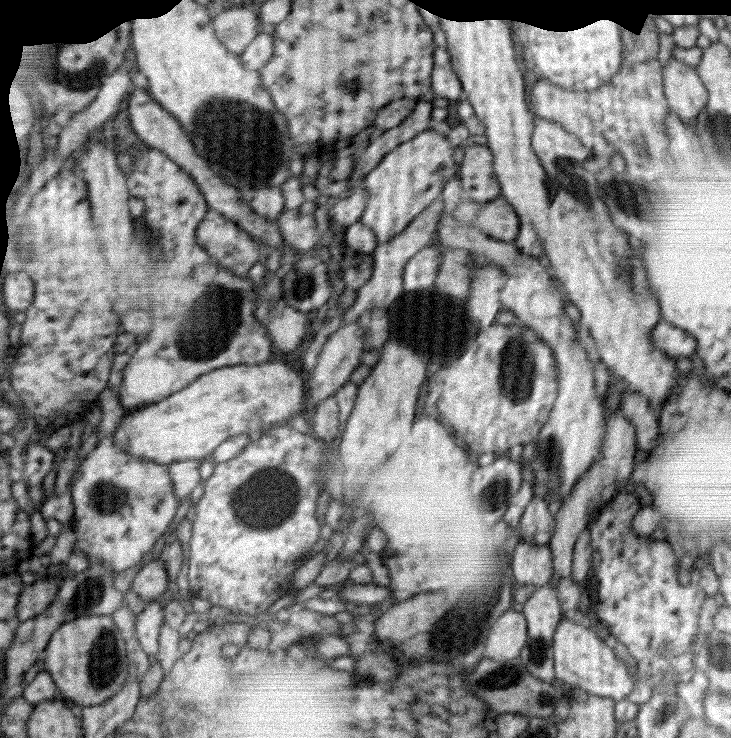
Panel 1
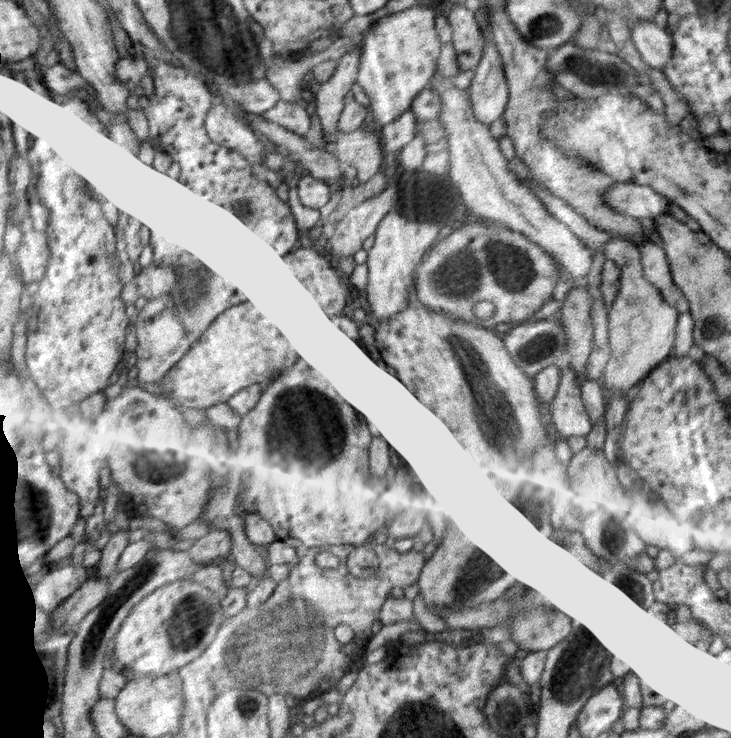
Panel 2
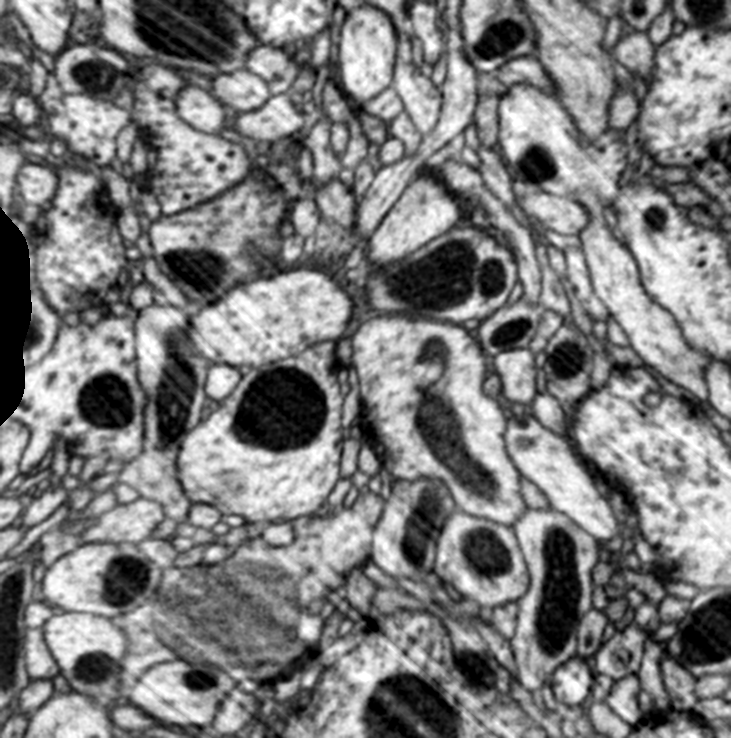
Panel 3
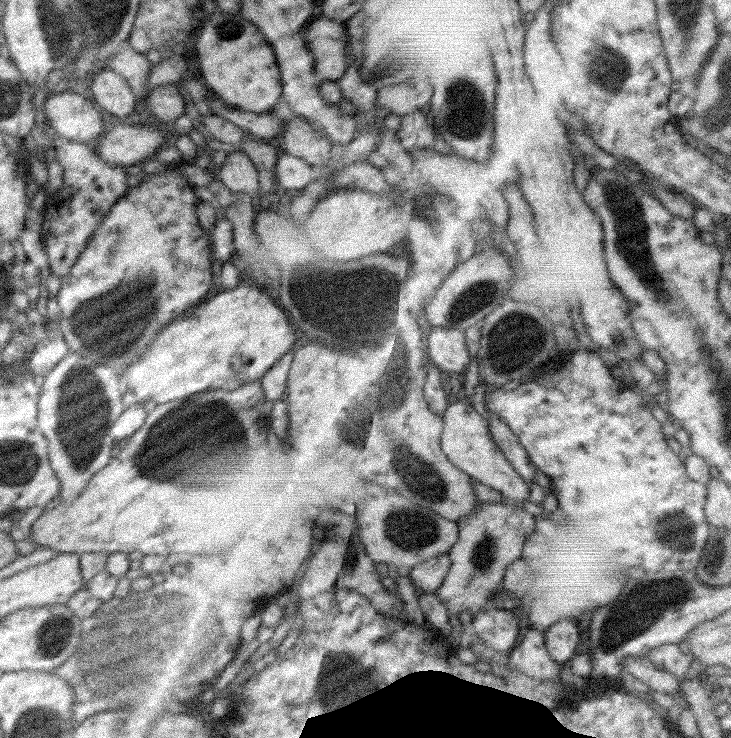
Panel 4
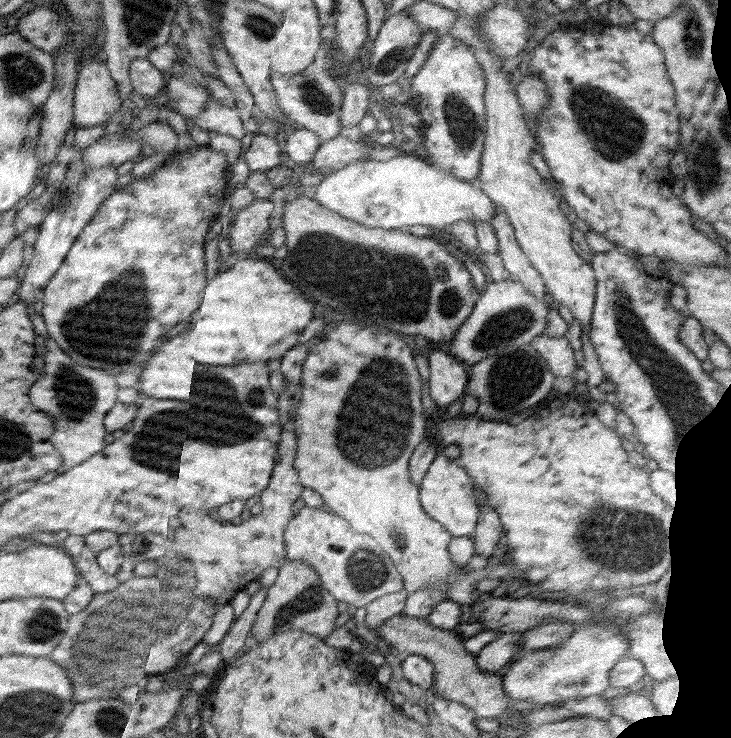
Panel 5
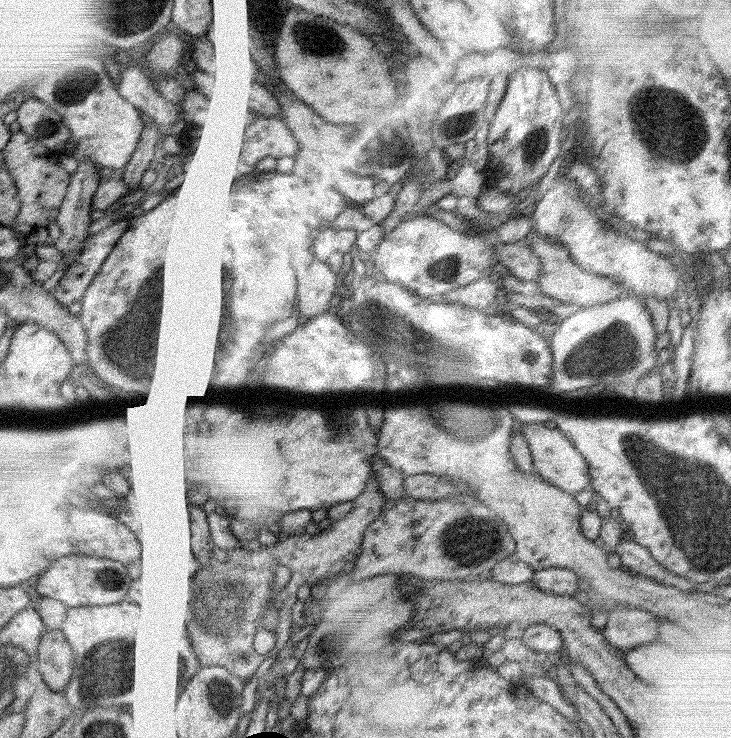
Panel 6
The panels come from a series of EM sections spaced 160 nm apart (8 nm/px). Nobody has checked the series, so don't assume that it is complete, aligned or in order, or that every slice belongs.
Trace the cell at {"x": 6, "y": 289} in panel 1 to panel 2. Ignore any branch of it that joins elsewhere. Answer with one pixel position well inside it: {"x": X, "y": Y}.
{"x": 32, "y": 259}

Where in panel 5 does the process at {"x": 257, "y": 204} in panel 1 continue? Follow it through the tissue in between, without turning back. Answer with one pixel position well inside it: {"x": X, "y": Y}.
{"x": 145, "y": 79}

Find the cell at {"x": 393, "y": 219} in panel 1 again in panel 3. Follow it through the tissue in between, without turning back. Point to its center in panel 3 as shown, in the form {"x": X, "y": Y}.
{"x": 367, "y": 48}

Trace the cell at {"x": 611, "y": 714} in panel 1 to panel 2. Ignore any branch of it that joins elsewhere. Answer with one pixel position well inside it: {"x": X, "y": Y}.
{"x": 685, "y": 586}

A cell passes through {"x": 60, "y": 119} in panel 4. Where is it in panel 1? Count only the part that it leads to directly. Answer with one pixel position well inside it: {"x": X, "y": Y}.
{"x": 224, "y": 240}

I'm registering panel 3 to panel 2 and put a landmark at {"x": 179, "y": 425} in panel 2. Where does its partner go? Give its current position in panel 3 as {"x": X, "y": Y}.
{"x": 161, "y": 377}

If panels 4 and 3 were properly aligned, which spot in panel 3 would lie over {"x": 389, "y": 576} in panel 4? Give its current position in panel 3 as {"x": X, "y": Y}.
{"x": 465, "y": 614}

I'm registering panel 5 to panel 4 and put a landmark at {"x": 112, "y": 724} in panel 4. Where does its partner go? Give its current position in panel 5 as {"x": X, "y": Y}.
{"x": 82, "y": 712}

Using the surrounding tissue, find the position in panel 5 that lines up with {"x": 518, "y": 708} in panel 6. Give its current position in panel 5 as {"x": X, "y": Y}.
{"x": 400, "y": 730}

